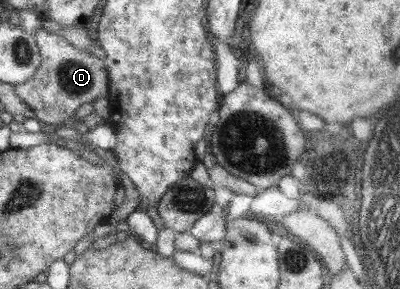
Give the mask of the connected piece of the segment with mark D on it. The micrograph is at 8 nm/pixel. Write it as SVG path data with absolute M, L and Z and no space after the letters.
M42 27L36 34L41 45L43 64L30 82L17 85L16 88L17 93L35 110L38 121L61 126L65 120L76 118L81 106L110 97L111 77L106 59L77 48L62 33L54 34Z

